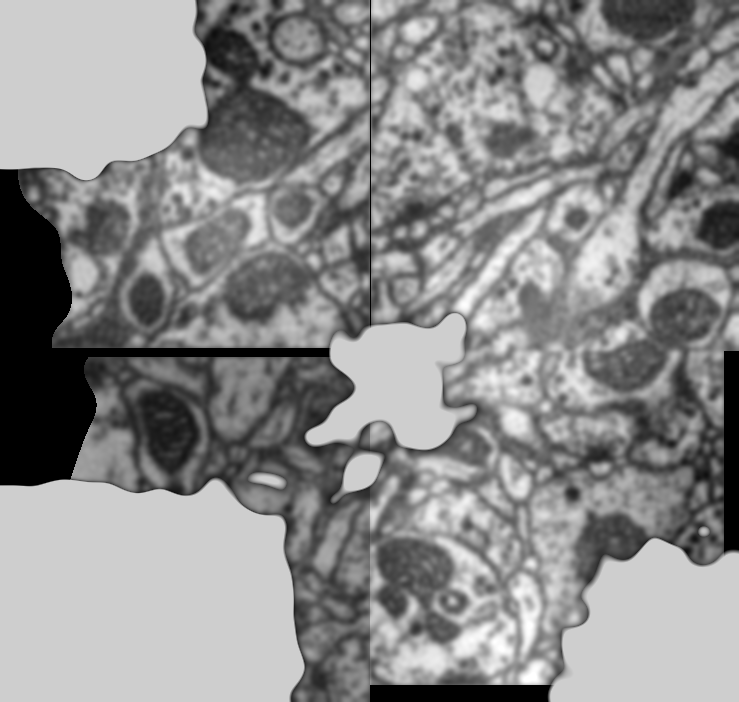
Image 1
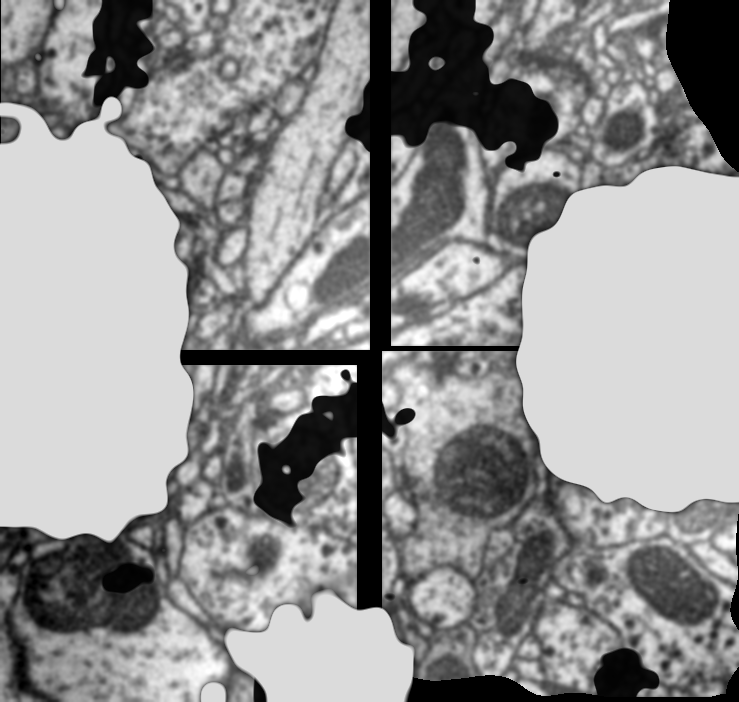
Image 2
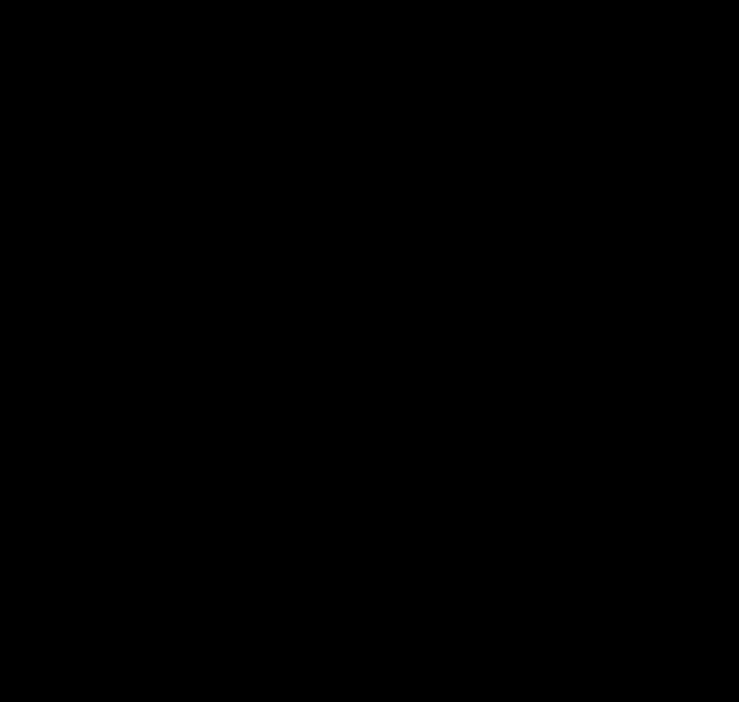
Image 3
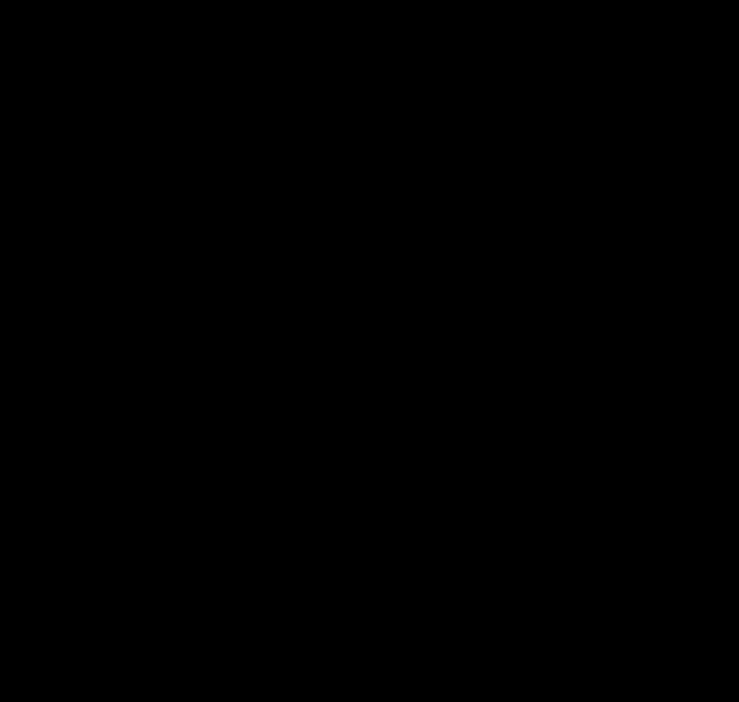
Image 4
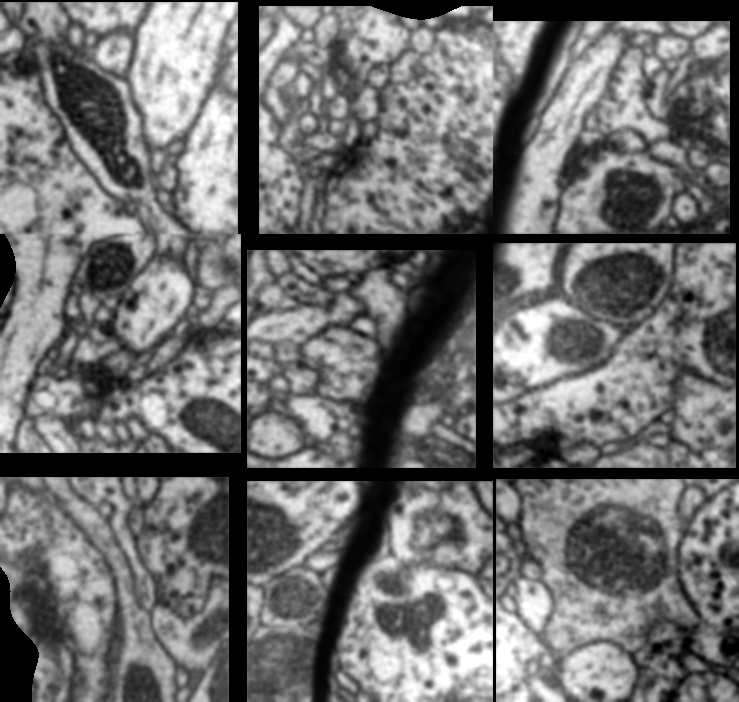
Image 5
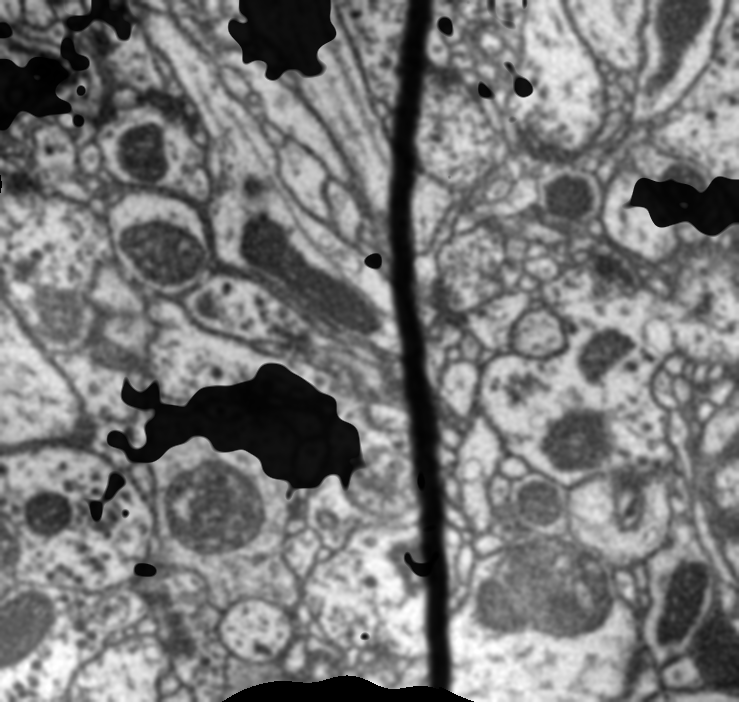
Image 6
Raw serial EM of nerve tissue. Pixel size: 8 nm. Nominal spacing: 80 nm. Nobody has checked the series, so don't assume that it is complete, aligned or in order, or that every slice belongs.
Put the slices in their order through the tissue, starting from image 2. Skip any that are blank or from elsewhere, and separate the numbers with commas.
2, 6, 5, 1

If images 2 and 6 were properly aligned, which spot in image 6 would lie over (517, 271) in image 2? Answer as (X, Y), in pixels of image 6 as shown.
(178, 308)

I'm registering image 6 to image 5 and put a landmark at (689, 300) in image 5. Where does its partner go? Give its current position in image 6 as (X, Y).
(103, 270)

